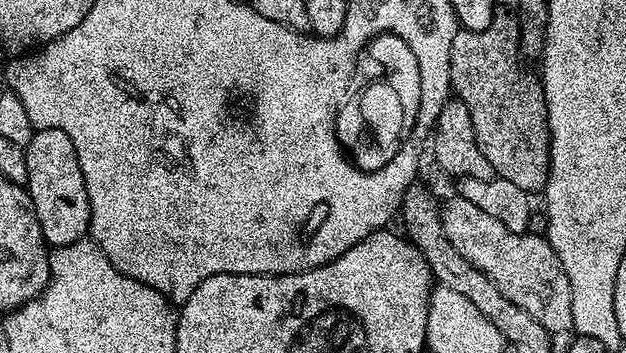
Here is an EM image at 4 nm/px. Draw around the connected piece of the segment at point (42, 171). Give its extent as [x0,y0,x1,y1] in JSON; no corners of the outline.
[24,128,89,248]

